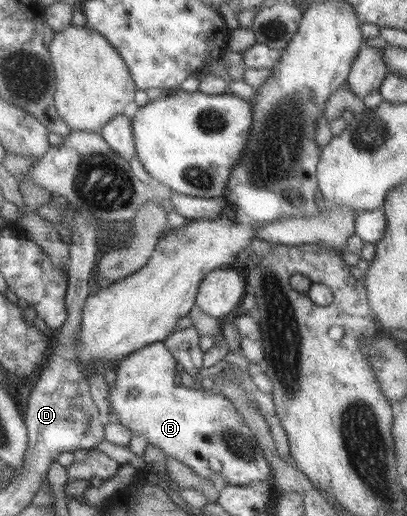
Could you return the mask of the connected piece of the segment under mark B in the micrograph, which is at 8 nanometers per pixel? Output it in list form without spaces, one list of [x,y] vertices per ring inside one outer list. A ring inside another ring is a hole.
[[[162,342],[143,345],[119,360],[115,363],[116,381],[109,387],[106,399],[113,421],[125,425],[131,435],[142,435],[148,445],[161,449],[165,458],[177,459],[204,481],[223,479],[227,485],[243,486],[250,481],[270,479],[271,469],[263,451],[233,403],[214,389],[194,389],[182,384],[174,386],[177,362]]]

